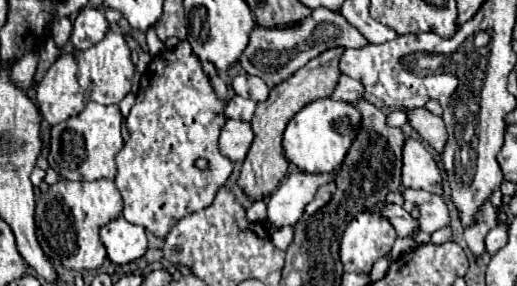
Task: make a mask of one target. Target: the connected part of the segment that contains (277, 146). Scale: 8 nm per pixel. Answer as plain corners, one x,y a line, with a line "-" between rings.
332,48
322,52
320,56
316,56
314,60
310,60
306,66
302,66
302,70
298,70
298,74
292,74
286,82
280,82
278,86
272,88
268,100
260,102
254,118
250,122
252,130
254,130
254,142
242,162
240,168
240,176
238,176
238,186
242,188
242,192
252,200
262,200
264,196
268,196
288,174
288,160
282,156
282,132
286,128
286,124
290,122
290,118
300,112
306,104
318,100
318,98
328,98
338,82
340,70
338,70
338,60
342,56
344,48

